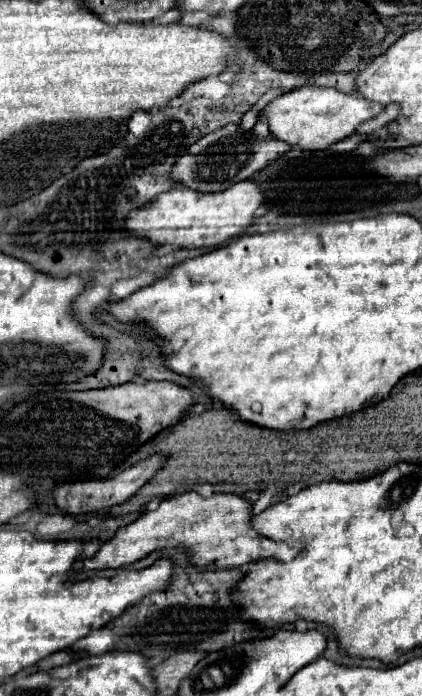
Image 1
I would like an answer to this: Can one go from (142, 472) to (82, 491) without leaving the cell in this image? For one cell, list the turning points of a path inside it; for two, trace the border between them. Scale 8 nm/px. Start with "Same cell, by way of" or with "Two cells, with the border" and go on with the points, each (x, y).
Same cell, by way of (130, 475)

